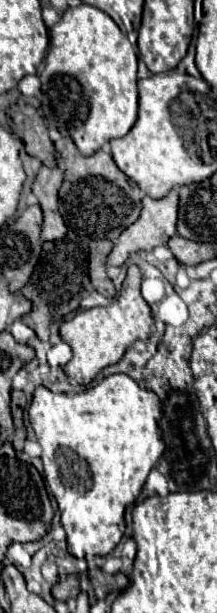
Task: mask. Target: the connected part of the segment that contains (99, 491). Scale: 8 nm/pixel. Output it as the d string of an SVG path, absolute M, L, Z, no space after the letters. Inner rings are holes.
M123 373L109 375L101 383L97 383L95 387L89 387L89 389L75 393L75 395L51 393L45 387L35 389L33 401L29 407L29 421L33 425L33 431L37 435L39 445L43 447L41 461L44 477L53 497L57 499L57 505L61 511L61 525L67 533L67 549L77 559L83 559L84 554L109 555L117 547L117 543L121 541L123 531L125 531L125 517L123 517L125 507L137 499L149 471L162 457L163 449L165 449L159 425L157 425L160 418L161 403L159 397L153 391L139 387L139 383L135 383L131 377L127 377ZM57 447L69 447L77 455L73 451L65 449L57 455L57 463L55 463Z

